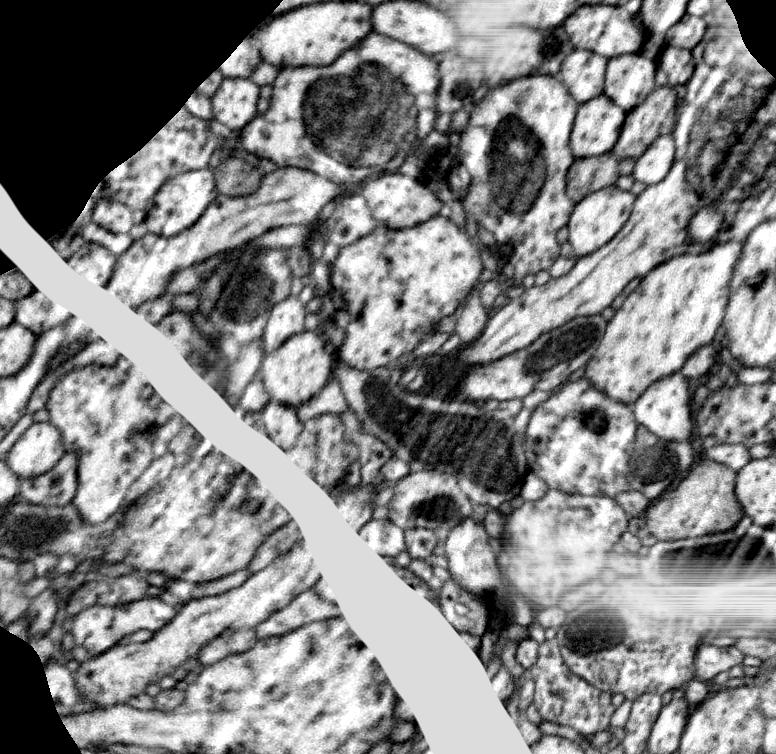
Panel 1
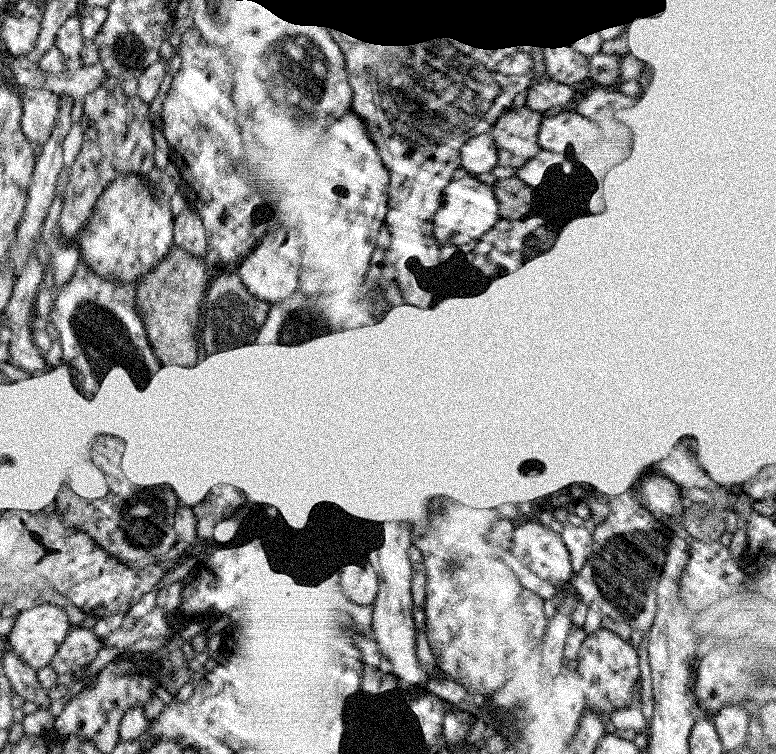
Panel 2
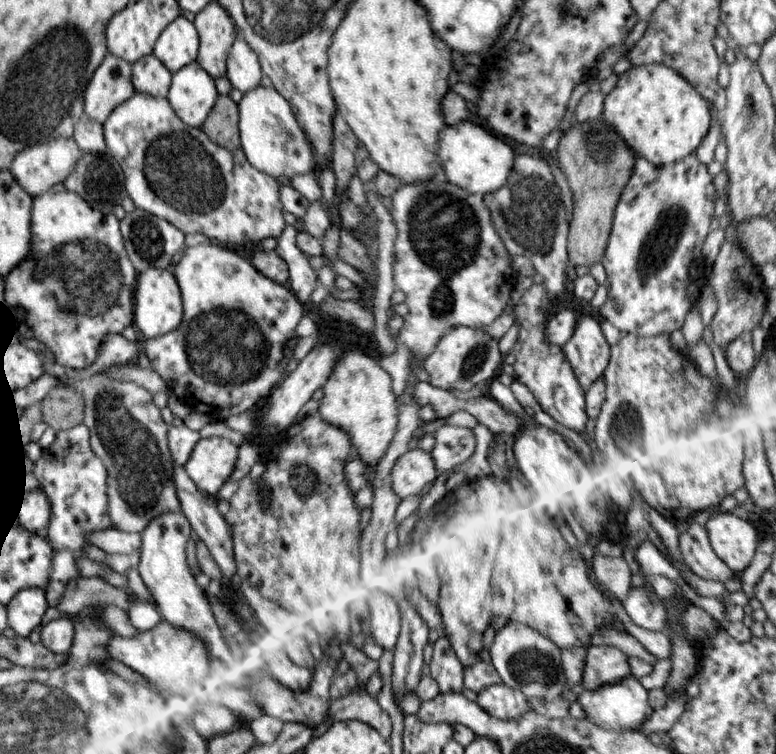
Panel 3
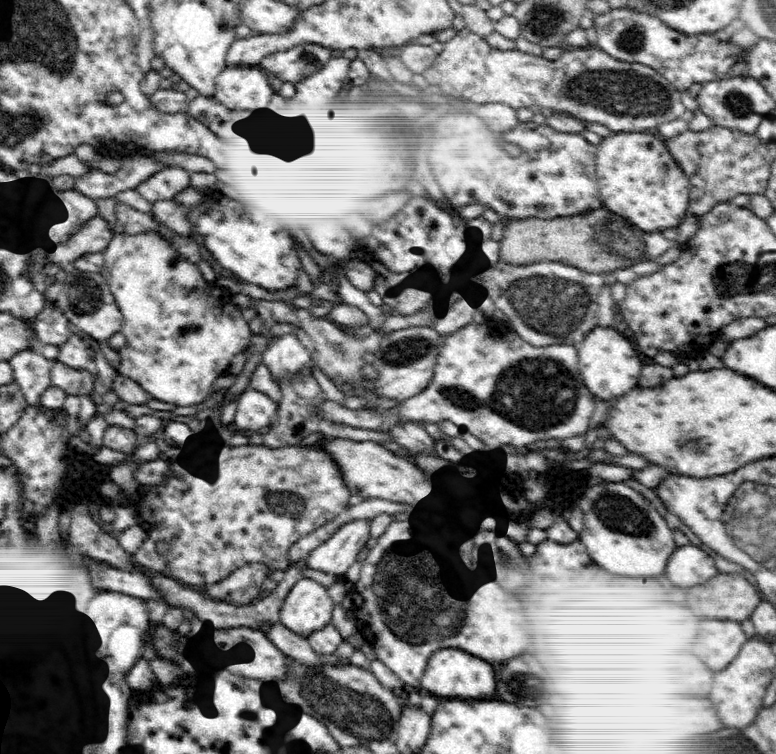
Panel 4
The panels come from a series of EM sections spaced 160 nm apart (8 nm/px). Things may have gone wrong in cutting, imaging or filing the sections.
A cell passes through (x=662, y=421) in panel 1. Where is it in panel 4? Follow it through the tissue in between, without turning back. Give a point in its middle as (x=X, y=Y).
(x=610, y=365)

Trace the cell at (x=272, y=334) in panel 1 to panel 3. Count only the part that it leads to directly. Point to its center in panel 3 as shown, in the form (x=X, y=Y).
(x=182, y=441)

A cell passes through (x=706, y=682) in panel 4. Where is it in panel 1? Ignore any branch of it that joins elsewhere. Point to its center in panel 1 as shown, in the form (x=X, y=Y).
(x=583, y=74)

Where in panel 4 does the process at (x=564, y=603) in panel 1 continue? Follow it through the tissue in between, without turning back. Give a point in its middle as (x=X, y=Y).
(x=420, y=234)

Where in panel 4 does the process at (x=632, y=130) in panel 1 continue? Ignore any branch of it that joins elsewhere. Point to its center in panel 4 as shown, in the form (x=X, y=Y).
(x=727, y=595)

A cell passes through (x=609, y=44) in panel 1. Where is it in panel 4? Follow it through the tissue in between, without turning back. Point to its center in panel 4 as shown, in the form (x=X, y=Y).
(x=737, y=692)

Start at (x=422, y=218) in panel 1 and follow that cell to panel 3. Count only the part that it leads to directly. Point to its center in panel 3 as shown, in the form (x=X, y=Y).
(x=159, y=308)

